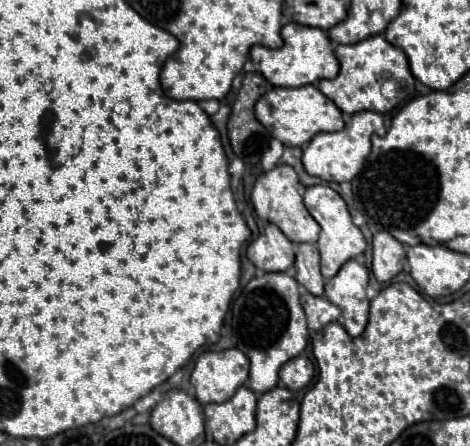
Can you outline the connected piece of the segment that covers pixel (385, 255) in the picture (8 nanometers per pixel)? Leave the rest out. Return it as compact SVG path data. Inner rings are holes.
M380 231L374 235L372 247L374 247L374 261L372 261L374 277L380 283L390 281L404 267L406 261L404 245L398 239L394 239L388 231Z

